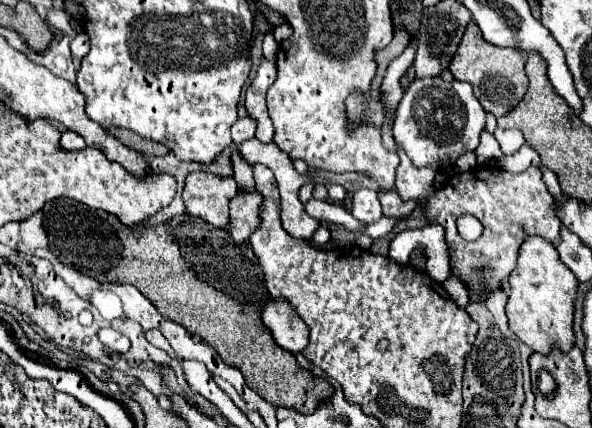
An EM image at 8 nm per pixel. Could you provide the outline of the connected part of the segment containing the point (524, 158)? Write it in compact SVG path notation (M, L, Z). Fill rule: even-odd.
M525 144L517 154L497 160L497 166L503 166L509 172L523 172L523 170L527 170L531 166L541 166L541 162L539 162L537 152L531 146Z

